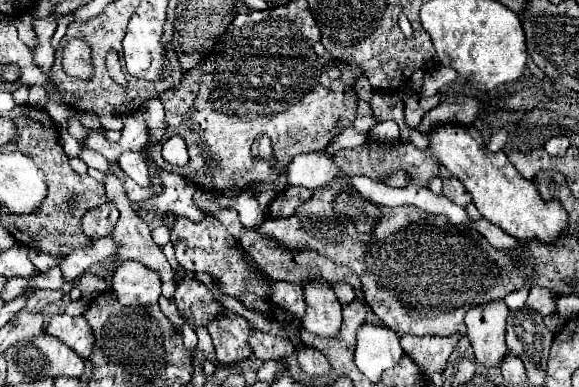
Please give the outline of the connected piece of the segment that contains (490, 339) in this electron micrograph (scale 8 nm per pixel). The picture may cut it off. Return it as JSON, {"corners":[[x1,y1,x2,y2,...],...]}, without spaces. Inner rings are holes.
{"corners":[[494,300,488,304,478,304,470,308,464,316,468,328,468,338,474,348,476,360,486,368,494,368,506,356,506,316,508,306,504,300]]}

